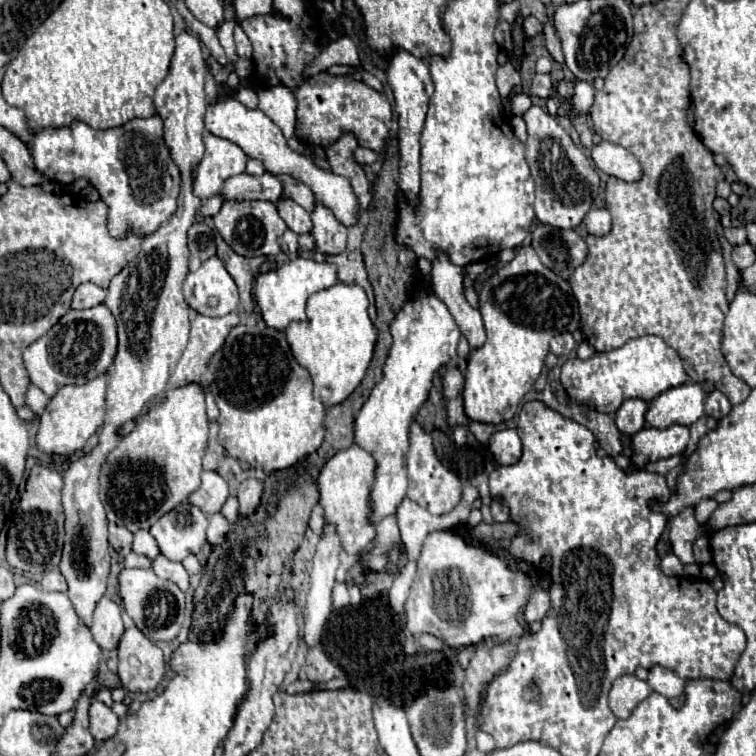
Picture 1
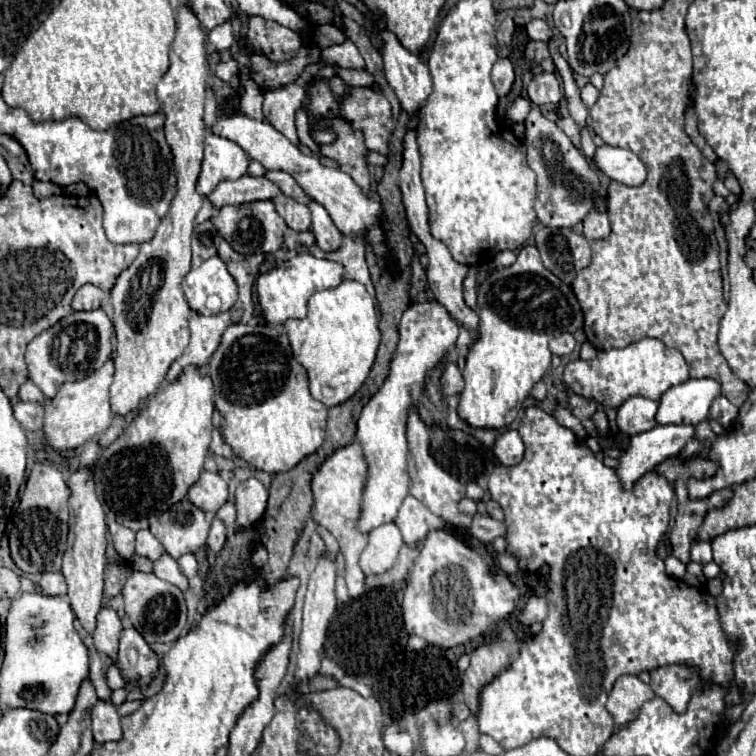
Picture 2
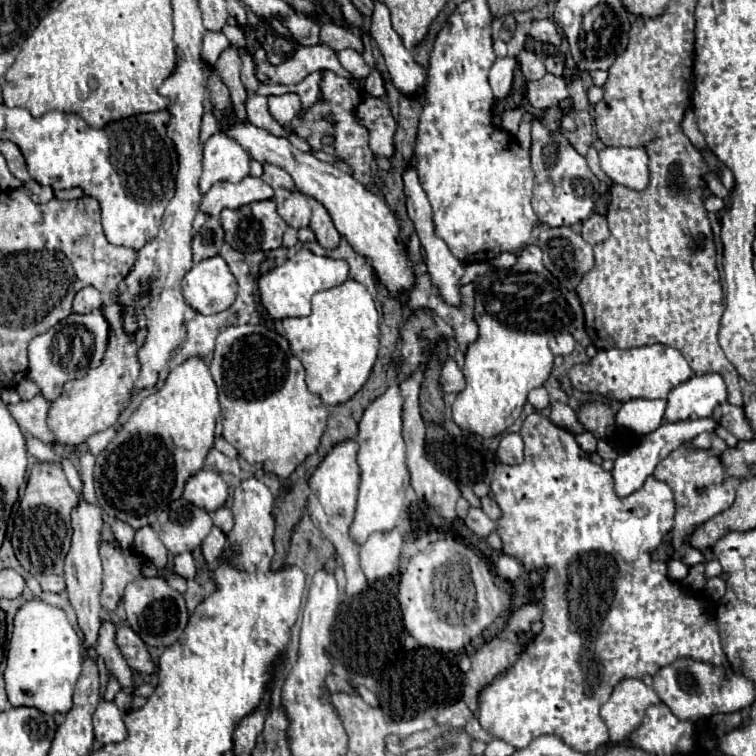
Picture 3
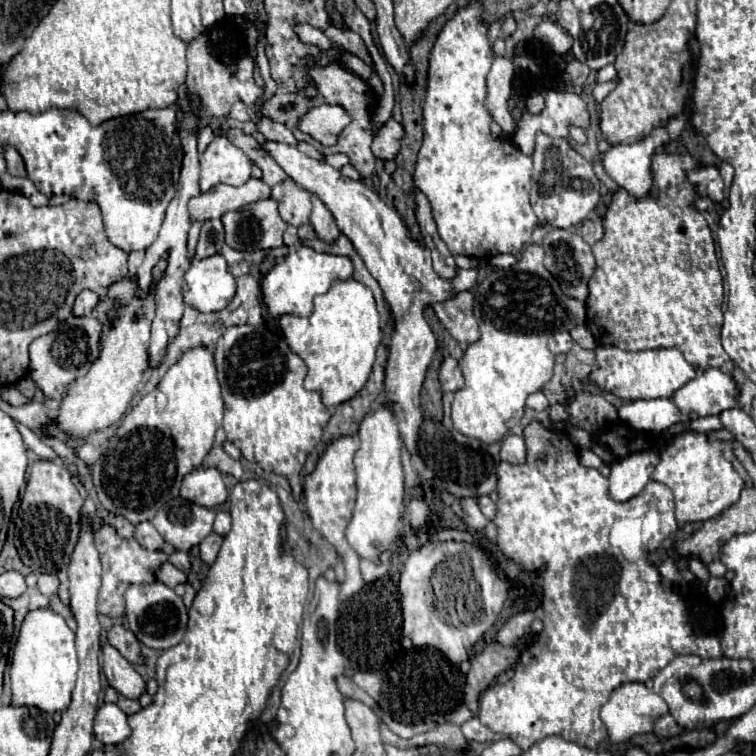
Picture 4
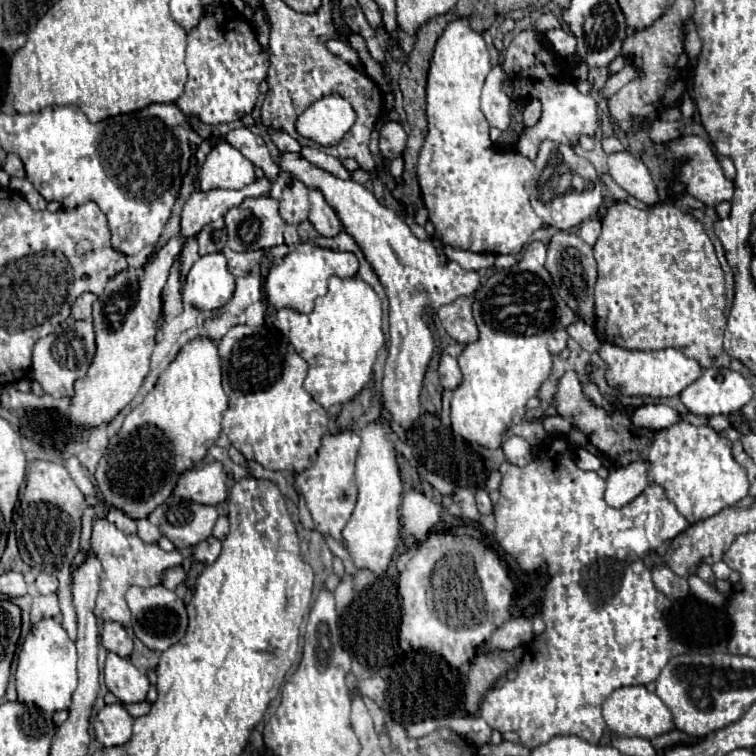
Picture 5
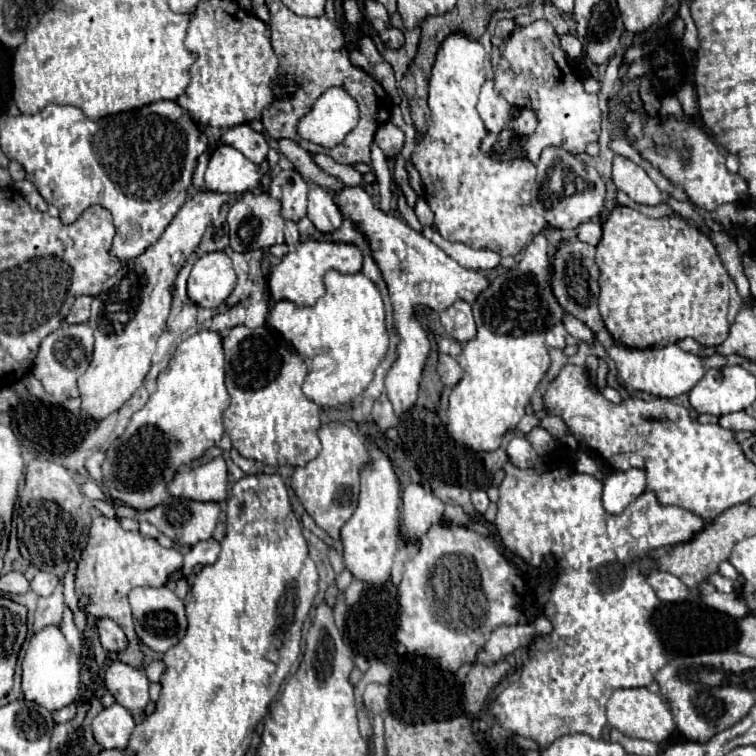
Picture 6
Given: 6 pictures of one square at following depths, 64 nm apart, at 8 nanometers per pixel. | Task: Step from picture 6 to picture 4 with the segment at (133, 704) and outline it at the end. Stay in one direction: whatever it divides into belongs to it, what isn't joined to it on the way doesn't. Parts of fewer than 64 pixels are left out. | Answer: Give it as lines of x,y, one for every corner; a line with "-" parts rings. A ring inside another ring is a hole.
112,646
102,648
102,668
108,678
108,684
126,698
138,700
146,692
146,680
136,672
136,668
120,656
120,652

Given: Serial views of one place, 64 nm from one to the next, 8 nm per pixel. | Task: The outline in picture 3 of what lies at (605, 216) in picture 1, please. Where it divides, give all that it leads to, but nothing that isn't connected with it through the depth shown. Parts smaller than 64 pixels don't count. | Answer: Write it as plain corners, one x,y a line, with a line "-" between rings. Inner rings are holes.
592,214
582,222
582,238
588,244
598,244
608,238
608,224
606,218
600,214

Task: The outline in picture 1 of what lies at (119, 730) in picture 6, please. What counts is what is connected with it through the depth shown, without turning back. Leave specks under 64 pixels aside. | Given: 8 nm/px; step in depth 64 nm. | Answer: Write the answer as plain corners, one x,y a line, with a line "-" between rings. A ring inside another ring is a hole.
92,702
90,706
90,732
96,740
110,740
118,732
118,716
104,702

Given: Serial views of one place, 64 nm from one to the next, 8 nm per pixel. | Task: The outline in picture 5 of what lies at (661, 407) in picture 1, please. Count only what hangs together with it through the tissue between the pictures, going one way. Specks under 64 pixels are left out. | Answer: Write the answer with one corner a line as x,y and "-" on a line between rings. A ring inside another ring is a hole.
706,368
682,394
682,402
692,414
716,416
742,410
754,396
752,382
742,372
730,368

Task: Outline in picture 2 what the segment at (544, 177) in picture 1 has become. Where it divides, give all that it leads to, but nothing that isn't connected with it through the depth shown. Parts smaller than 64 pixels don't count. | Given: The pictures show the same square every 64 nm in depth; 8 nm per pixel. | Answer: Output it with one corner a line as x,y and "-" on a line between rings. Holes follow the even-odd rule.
532,108
528,118
524,120
526,124
526,148
528,148
528,166
532,170
536,170
538,176
538,186
536,186
536,200
534,200
534,210
538,220
544,226
574,226
578,222
582,222
586,218
586,214
592,210
594,206
594,192
598,188
598,174
588,166
588,160
584,158
582,152
576,150
576,146
570,142
570,138
548,118
542,116
542,112
538,108

